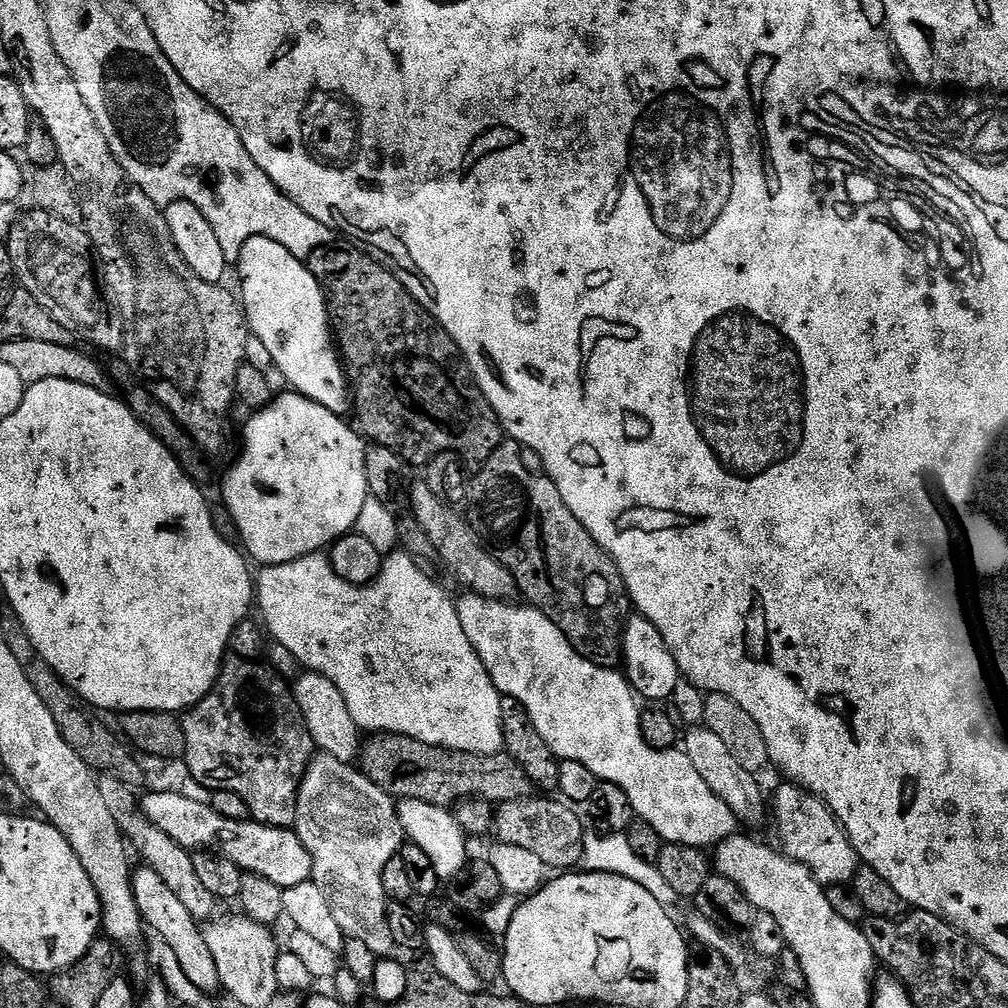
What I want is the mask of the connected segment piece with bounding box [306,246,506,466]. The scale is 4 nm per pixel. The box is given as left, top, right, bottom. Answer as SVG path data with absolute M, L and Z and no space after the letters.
M329 246L314 250L314 254L308 256L306 263L314 274L318 286L324 291L324 300L328 303L328 314L334 340L338 345L338 352L342 357L344 370L348 377L350 408L353 413L356 411L356 420L354 419L356 431L364 437L365 441L386 446L386 450L394 450L394 454L402 457L404 463L409 466L415 466L415 464L426 466L438 454L443 452L455 452L468 466L472 466L472 464L473 466L479 466L486 463L490 458L490 454L494 454L494 450L498 450L498 446L504 443L506 433L503 426L500 425L498 414L490 406L490 402L482 394L480 387L477 386L476 379L474 379L471 370L468 368L468 363L461 358L459 346L452 341L450 334L446 334L446 330L436 323L436 319L410 295L406 290L406 286L402 286L402 282L394 273L389 268L384 267L383 264L379 264L363 247L336 247Z

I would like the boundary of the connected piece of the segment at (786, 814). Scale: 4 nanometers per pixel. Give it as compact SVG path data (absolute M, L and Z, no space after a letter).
M784 782L774 794L774 816L783 845L781 851L790 860L806 865L816 874L823 887L851 883L853 874L860 867L860 859L844 829L822 800L807 789L791 782Z

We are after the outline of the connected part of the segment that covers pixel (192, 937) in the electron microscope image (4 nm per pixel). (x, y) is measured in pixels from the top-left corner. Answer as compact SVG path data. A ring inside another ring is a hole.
M140 866L133 871L132 889L145 925L151 931L153 929L166 942L165 947L174 954L179 966L189 975L190 982L205 994L219 991L221 982L218 966L210 946L206 943L201 923L193 918L185 905L170 891L164 880L150 867Z

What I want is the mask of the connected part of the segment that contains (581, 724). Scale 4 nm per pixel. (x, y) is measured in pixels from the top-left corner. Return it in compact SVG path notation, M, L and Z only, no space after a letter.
M465 591L463 595L464 597L459 597L456 600L458 618L462 622L462 630L466 630L466 638L470 638L478 658L482 658L482 666L486 666L486 670L490 674L494 686L500 691L501 696L518 698L518 702L522 702L526 714L530 714L534 726L538 726L538 734L542 734L542 738L546 738L546 746L550 746L550 750L557 758L560 760L582 762L582 766L586 766L586 770L590 770L595 774L597 781L613 784L622 790L626 790L626 798L630 798L630 806L635 810L637 817L644 820L650 826L654 826L654 830L658 830L660 837L669 844L685 844L686 846L712 850L726 838L737 835L738 821L735 814L730 810L730 806L726 806L726 802L722 802L722 798L718 798L718 794L714 794L714 790L710 790L710 786L706 786L706 782L702 782L702 778L698 775L698 770L694 770L694 766L690 766L690 758L686 758L684 751L669 750L658 752L648 746L643 740L642 730L640 729L642 708L638 703L636 693L628 685L628 678L624 675L623 671L617 670L612 666L596 664L593 660L583 656L568 641L566 634L562 634L562 630L558 630L558 626L554 626L554 622L550 622L550 618L546 618L546 614L542 614L527 603L491 600L485 596L479 596L477 592L470 591Z

